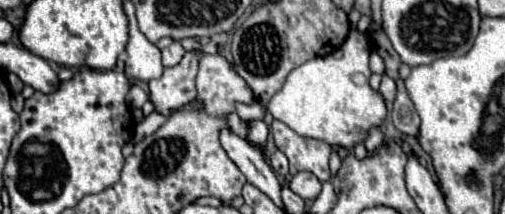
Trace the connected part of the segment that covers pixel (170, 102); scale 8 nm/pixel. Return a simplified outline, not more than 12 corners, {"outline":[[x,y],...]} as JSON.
{"outline":[[199,52],[149,82],[155,112],[169,116],[197,96]]}

